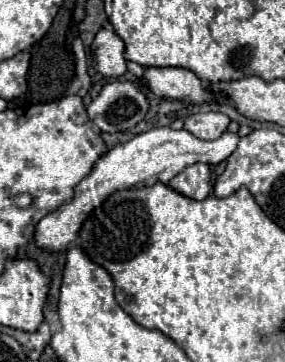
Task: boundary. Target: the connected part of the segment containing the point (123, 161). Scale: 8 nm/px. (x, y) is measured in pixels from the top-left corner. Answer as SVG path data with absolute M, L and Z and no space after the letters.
M153 128L149 132L143 132L135 138L131 138L125 144L119 144L111 148L107 154L103 154L97 164L93 166L91 174L85 176L73 194L73 200L61 204L57 210L47 214L35 230L35 240L37 246L49 248L53 252L65 250L69 242L77 238L77 232L81 224L85 222L87 214L97 208L109 194L117 190L127 190L127 188L145 188L153 186L155 182L169 182L175 178L185 166L191 166L195 162L207 162L207 164L219 164L227 160L233 152L235 146L239 144L239 134L225 132L217 140L201 140L193 136L189 130L173 130L173 128Z

